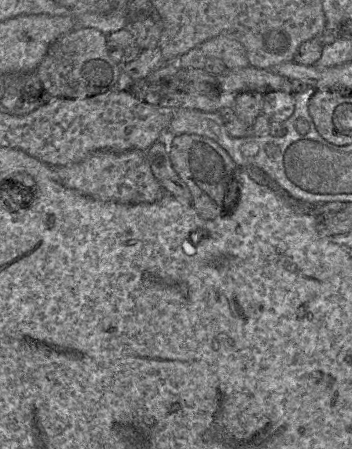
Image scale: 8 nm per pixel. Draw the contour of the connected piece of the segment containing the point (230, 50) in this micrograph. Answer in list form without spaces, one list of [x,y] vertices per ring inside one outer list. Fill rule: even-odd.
[[[220,35],[202,43],[199,48],[206,58],[221,60],[229,70],[250,66],[245,47],[232,37]]]

